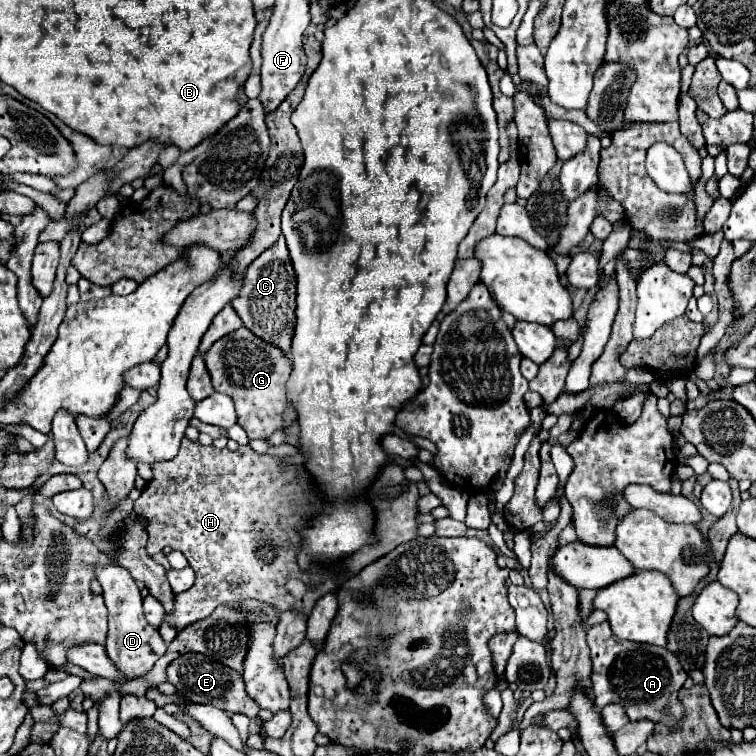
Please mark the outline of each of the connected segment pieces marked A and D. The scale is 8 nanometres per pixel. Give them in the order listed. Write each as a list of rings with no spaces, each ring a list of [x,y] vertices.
[[[606,621],[588,629],[588,647],[592,661],[592,691],[600,709],[610,703],[618,703],[626,709],[632,721],[652,719],[656,723],[668,723],[668,717],[674,717],[676,721],[682,717],[678,691],[688,679],[688,673],[672,651],[656,645],[620,641]]]
[[[94,565],[94,577],[102,585],[102,595],[108,607],[108,639],[106,639],[108,657],[112,657],[116,667],[126,675],[134,677],[146,675],[152,669],[152,665],[166,653],[166,643],[162,641],[158,629],[144,619],[142,597],[136,581],[128,573],[128,569],[120,565]]]

